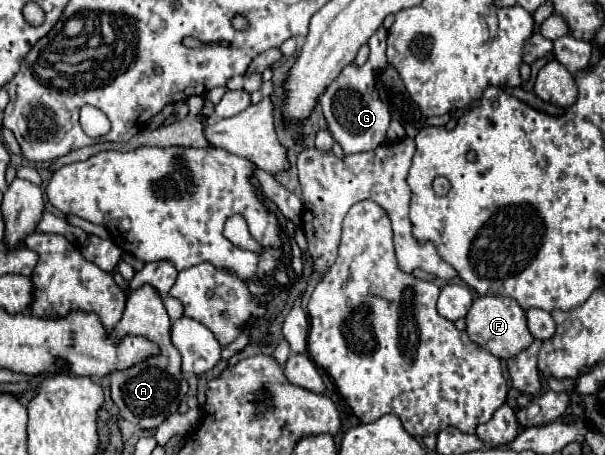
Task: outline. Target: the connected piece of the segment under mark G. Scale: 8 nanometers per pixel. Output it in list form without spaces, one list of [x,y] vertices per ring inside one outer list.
[[[378,28],[372,34],[372,38],[368,40],[368,44],[370,44],[370,56],[368,56],[366,64],[364,66],[356,66],[356,64],[346,66],[340,72],[340,76],[320,96],[320,106],[322,106],[324,118],[328,120],[328,128],[346,154],[368,152],[368,150],[380,146],[386,140],[386,130],[390,124],[390,110],[380,100],[380,94],[376,88],[376,84],[378,84],[376,72],[380,72],[380,70],[384,70],[384,66],[388,66],[386,30]]]

